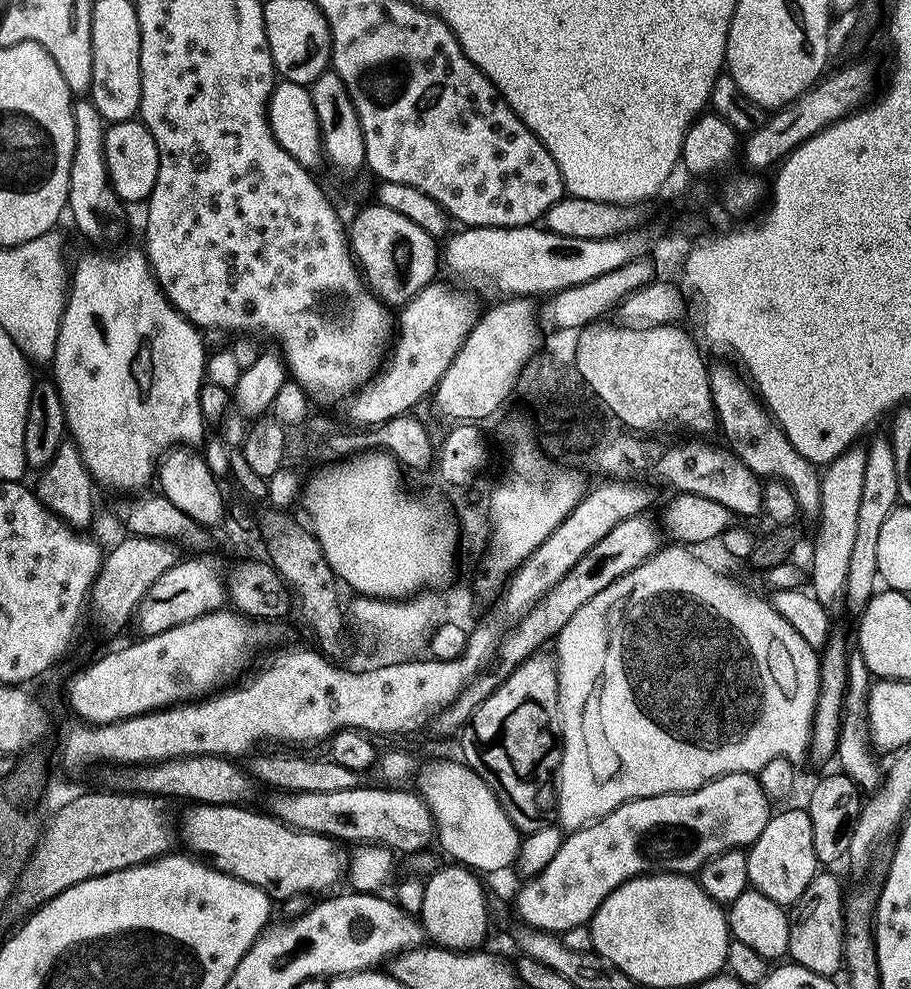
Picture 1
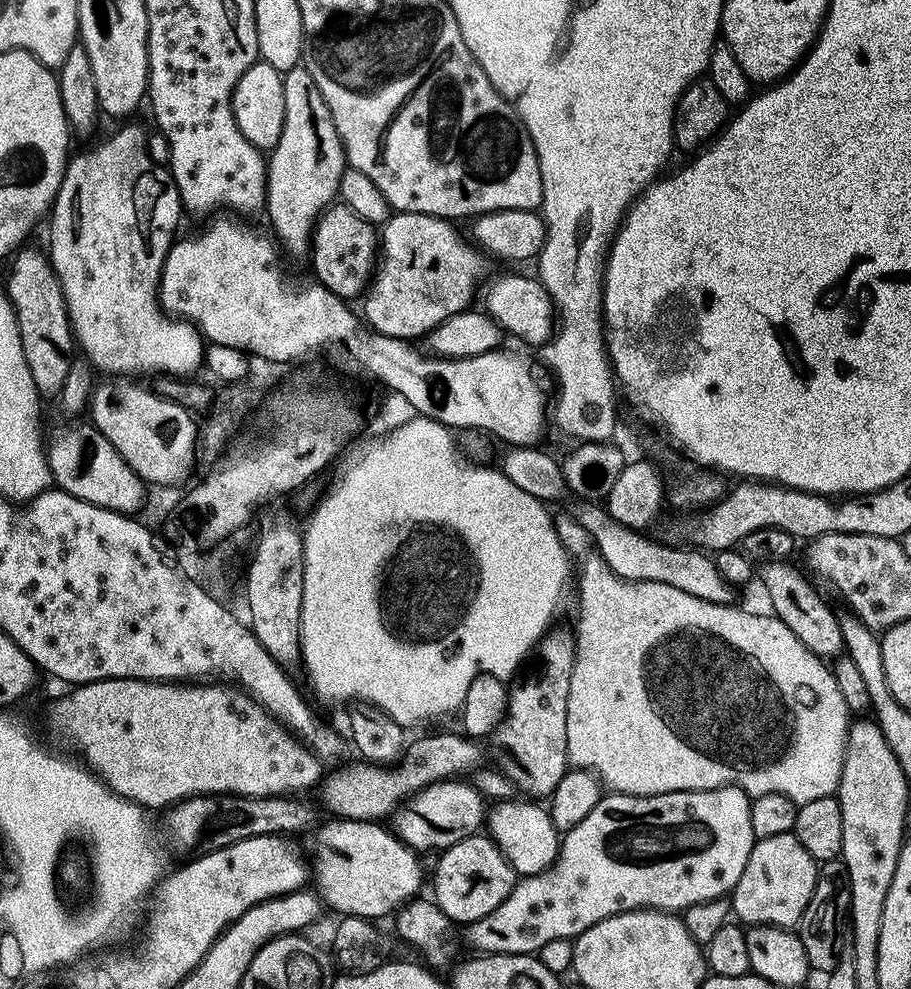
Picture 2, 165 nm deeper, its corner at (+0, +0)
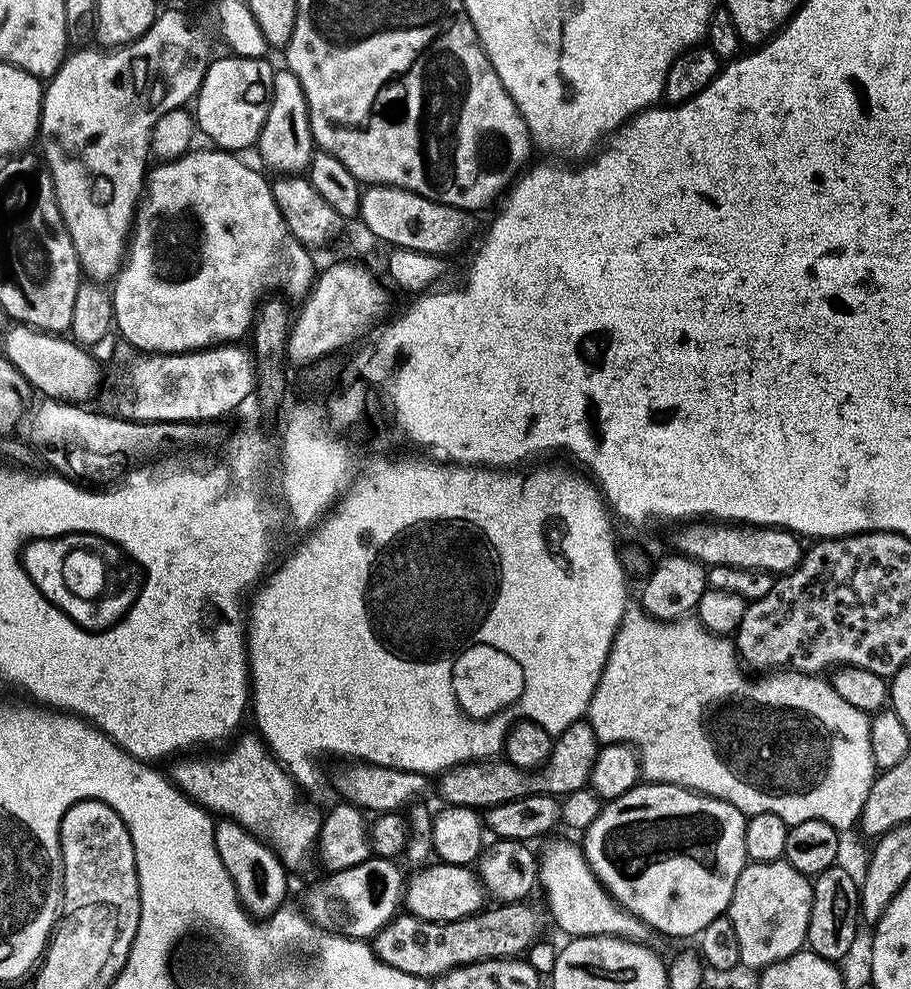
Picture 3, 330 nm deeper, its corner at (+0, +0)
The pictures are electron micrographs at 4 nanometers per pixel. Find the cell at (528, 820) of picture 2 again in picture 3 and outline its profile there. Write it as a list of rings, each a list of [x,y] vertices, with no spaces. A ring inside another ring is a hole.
[[[549,839],[548,845],[538,856],[538,884],[545,888],[544,896],[548,899],[547,911],[556,919],[556,924],[565,932],[565,937],[575,938],[578,936],[617,936],[623,940],[647,941],[650,929],[643,920],[639,920],[630,910],[626,910],[612,895],[604,889],[598,877],[592,873],[592,867],[588,859],[584,857],[584,849],[579,843],[571,844],[568,840]]]

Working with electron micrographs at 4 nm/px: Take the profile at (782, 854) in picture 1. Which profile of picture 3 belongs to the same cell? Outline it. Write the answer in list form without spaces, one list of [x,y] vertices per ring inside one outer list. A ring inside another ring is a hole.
[[[787,860],[745,863],[726,913],[734,922],[734,934],[738,934],[741,965],[762,970],[801,951],[808,939],[811,905],[812,880],[794,870]]]

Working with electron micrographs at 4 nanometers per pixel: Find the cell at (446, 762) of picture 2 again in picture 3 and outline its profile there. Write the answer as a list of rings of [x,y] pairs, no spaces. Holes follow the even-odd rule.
[[[581,718],[572,721],[559,735],[552,741],[548,761],[535,770],[519,768],[503,758],[469,760],[467,764],[455,764],[439,777],[441,801],[445,805],[487,810],[514,798],[538,794],[563,798],[579,788],[589,787],[590,770],[594,768],[594,758],[602,747],[594,730],[588,725],[587,719]]]

